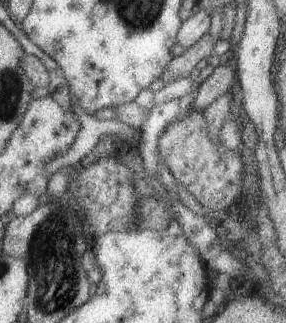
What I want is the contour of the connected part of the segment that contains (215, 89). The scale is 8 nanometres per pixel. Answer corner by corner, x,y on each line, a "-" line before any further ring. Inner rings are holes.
218,65
198,86
190,110
203,111
217,96
227,93
233,82
235,82
235,72
229,66

